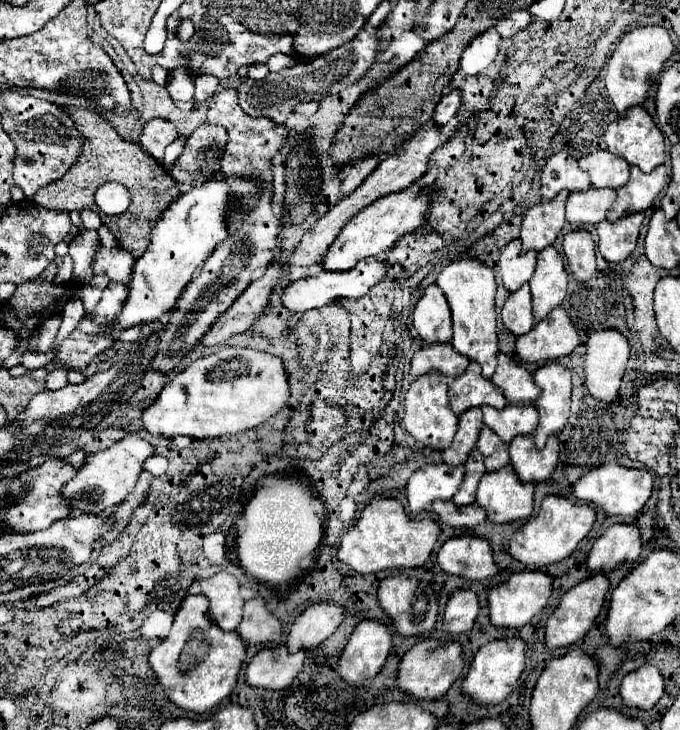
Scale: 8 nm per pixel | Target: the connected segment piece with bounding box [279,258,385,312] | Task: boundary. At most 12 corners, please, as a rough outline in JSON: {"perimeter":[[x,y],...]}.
{"perimeter":[[365,258],[347,272],[317,272],[283,288],[291,312],[361,298],[385,262]]}

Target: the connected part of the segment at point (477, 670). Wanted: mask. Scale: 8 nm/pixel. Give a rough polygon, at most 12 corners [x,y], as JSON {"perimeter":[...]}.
{"perimeter":[[521,638],[481,646],[463,680],[479,704],[503,702],[525,668]]}

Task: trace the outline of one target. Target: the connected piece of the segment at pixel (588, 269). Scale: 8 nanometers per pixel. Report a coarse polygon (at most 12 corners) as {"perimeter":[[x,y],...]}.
{"perimeter":[[587,230],[565,234],[563,252],[577,280],[595,274],[595,242]]}

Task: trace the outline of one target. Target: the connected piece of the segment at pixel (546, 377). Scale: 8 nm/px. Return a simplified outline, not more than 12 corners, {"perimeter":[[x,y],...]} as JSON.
{"perimeter":[[559,362],[535,372],[541,450],[559,434],[571,408],[571,372]]}

